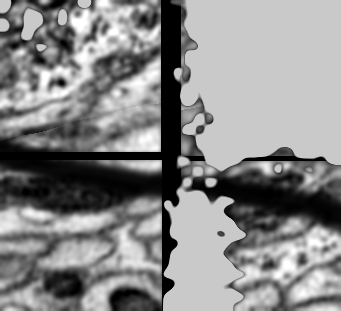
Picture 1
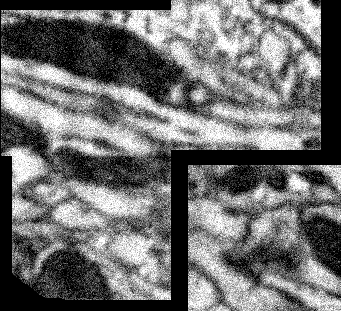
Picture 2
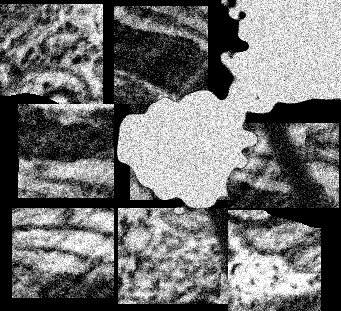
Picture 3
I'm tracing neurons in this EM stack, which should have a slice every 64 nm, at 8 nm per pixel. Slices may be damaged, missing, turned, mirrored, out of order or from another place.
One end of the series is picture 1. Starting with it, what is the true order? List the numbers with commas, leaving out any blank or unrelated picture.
1, 2, 3

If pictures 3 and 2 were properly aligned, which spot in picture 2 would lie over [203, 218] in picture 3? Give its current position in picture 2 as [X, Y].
[205, 78]

